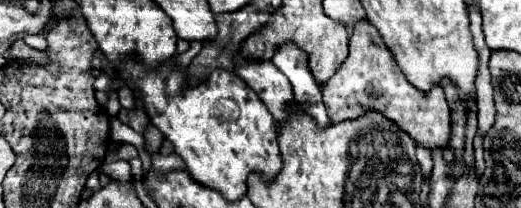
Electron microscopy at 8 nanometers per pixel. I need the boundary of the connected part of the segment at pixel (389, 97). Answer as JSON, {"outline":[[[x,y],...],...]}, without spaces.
{"outline":[[[361,20],[353,26],[349,56],[343,60],[343,66],[339,66],[339,72],[321,86],[321,90],[331,122],[357,118],[367,108],[375,108],[397,122],[399,128],[403,128],[417,144],[427,148],[447,146],[451,118],[443,88],[435,86],[435,90],[427,90],[427,94],[423,94],[423,90],[415,90],[399,66],[395,66],[391,50],[387,50],[383,38],[379,38],[379,32],[371,28],[369,20]]]}

